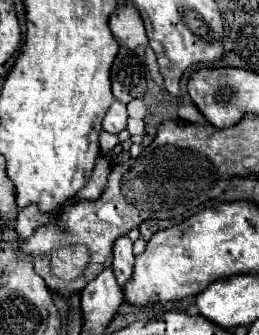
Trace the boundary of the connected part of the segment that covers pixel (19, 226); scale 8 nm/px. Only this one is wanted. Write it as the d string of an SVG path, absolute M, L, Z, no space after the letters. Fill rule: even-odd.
M28 205L26 209L20 209L18 213L18 223L16 223L16 231L20 237L28 237L32 235L38 227L44 227L48 221L50 221L50 215L44 215L40 211L36 211L38 207L34 205Z

